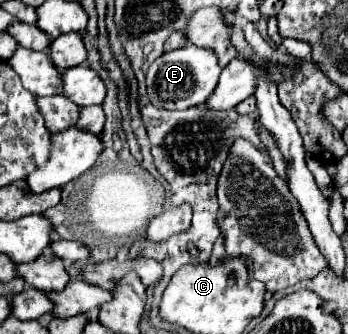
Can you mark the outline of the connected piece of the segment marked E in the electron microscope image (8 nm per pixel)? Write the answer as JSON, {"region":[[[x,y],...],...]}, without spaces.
{"region":[[[184,46],[172,52],[162,54],[152,62],[152,66],[146,72],[146,92],[148,100],[156,108],[164,110],[184,110],[192,108],[196,104],[202,104],[208,94],[216,88],[216,80],[220,78],[222,68],[216,62],[216,56],[210,50],[200,50],[196,46]]]}

